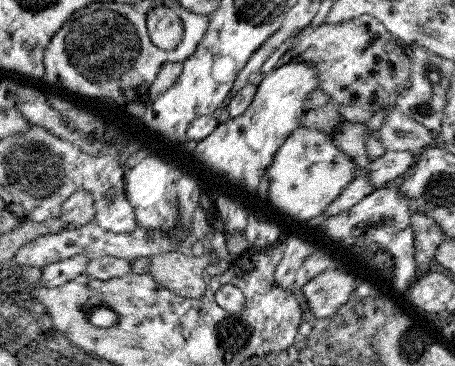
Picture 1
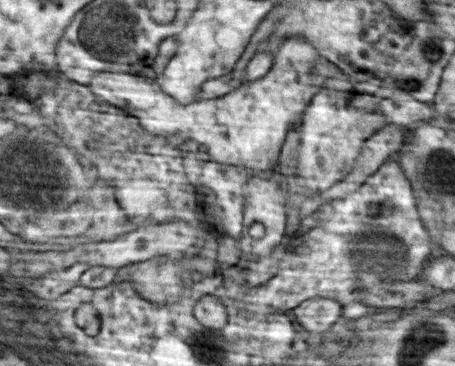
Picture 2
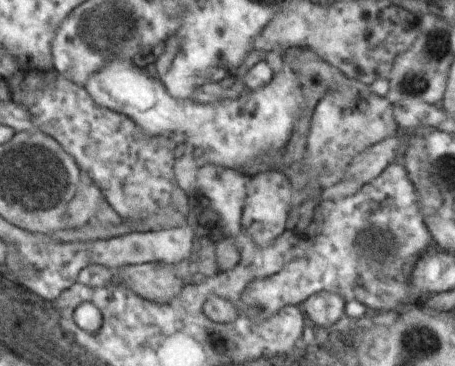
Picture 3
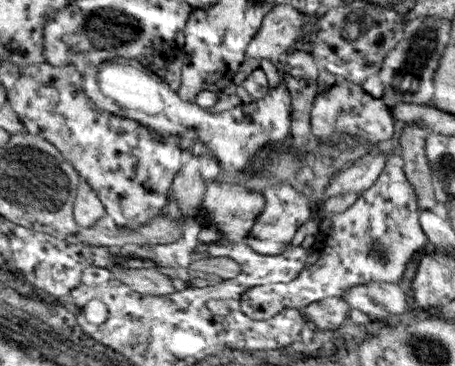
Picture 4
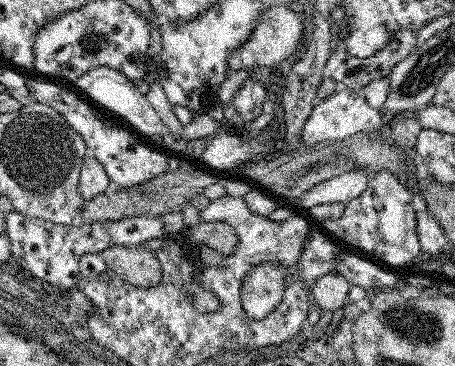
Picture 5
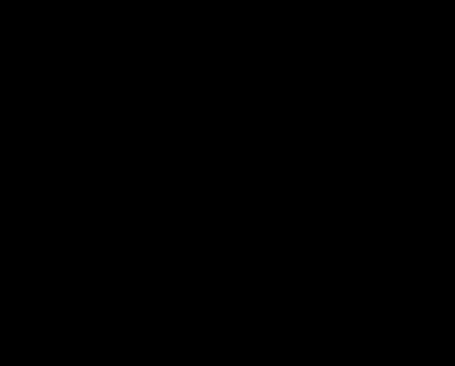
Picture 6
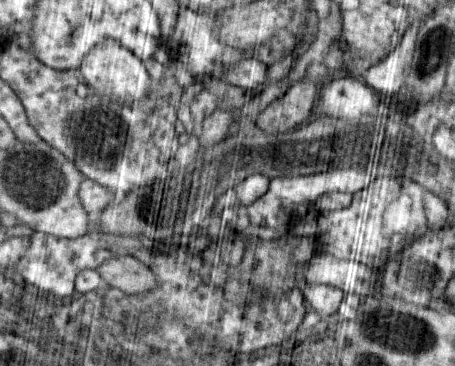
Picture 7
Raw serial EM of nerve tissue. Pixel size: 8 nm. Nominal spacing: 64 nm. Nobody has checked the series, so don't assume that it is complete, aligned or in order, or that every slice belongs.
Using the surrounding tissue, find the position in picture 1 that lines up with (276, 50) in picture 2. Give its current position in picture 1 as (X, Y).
(261, 83)

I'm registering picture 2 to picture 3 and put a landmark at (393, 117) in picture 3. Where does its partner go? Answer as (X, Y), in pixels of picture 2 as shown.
(386, 112)

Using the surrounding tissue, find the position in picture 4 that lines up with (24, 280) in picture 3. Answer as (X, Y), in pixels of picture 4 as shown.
(32, 278)

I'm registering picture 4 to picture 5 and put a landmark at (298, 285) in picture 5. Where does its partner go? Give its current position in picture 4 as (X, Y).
(293, 304)

